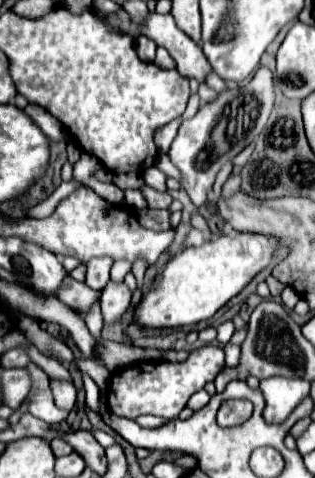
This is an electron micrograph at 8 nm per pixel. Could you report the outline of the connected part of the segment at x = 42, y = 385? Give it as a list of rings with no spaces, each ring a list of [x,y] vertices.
[[[29,364],[27,368],[29,368],[31,378],[33,378],[29,412],[31,412],[35,418],[45,420],[47,424],[57,424],[57,422],[65,420],[69,412],[55,406],[53,394],[51,394],[51,390],[49,390],[49,378],[47,378],[47,374],[45,374],[37,364]]]

